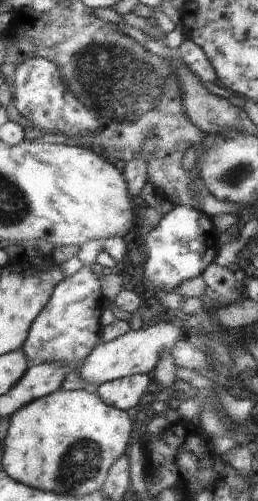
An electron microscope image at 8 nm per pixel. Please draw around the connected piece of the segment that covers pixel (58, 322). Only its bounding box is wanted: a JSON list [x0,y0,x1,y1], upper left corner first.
[21,266,104,369]

